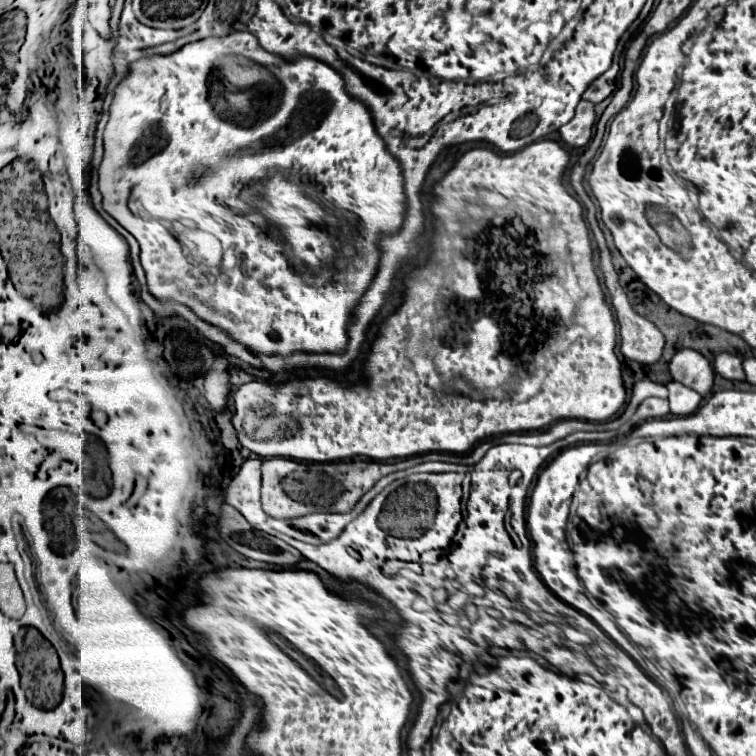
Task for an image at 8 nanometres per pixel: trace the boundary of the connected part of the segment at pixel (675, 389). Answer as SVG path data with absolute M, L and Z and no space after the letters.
M668 382L666 384L670 396L670 412L676 414L676 416L688 416L692 412L698 410L700 402L702 402L702 396L698 392L694 392L692 388L680 384L680 382Z

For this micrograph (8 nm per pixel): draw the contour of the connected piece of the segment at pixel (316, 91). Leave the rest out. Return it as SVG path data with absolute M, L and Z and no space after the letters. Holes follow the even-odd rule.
M250 32L204 38L186 44L174 54L150 56L132 64L128 76L116 86L110 106L110 120L104 130L104 160L100 164L100 192L104 210L124 228L132 224L130 234L140 244L148 290L156 298L184 302L202 320L220 326L248 348L280 356L292 350L344 350L350 310L376 272L376 238L378 234L396 232L406 210L400 164L376 134L366 106L344 92L342 78L324 62L308 56L284 62L264 52ZM220 56L248 56L256 64L264 64L280 80L284 104L268 120L248 128L220 120L212 104L208 104L208 72L212 72ZM120 180L124 184L132 180L132 190L124 188L122 192ZM340 215L345 221L358 222L354 226L358 236L344 244L340 268L336 268L332 280L324 286L312 286L298 276L285 248L292 248L292 254L304 262L306 270L318 272L332 260L330 236L320 227L328 228L336 238L344 236ZM269 225L280 228L283 242L270 237Z

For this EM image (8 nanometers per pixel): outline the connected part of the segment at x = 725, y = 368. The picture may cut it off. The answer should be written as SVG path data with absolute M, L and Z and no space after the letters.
M720 352L714 360L714 370L728 378L728 380L744 380L744 368L742 368L742 358L730 352Z

